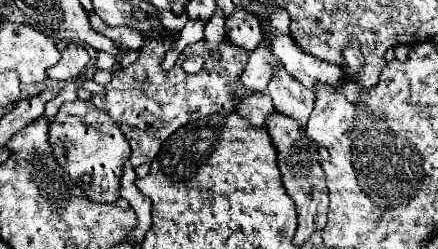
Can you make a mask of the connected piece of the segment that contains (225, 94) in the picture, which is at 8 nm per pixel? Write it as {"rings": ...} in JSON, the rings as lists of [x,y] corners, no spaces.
{"rings":[[[168,33],[164,39],[146,39],[146,45],[140,49],[140,57],[130,67],[122,67],[112,81],[104,87],[106,95],[94,95],[92,103],[98,109],[104,109],[116,125],[122,129],[124,137],[132,147],[130,163],[134,167],[142,163],[152,163],[160,145],[172,135],[180,125],[186,125],[192,119],[200,119],[212,113],[232,113],[236,111],[236,99],[232,93],[248,93],[244,85],[240,85],[240,73],[244,71],[248,51],[232,49],[226,41],[220,45],[222,61],[214,61],[206,51],[206,43],[200,41],[190,47],[192,53],[204,53],[204,67],[196,75],[188,75],[180,65],[184,63],[184,53],[180,55],[174,69],[164,71],[162,59],[178,41],[178,33]]]}

